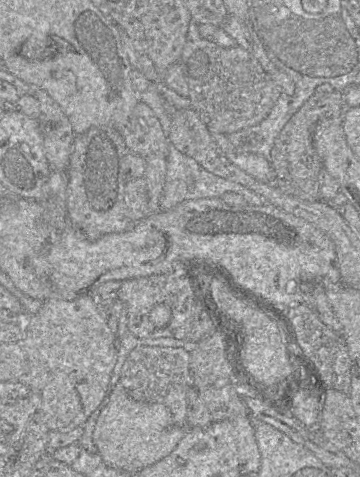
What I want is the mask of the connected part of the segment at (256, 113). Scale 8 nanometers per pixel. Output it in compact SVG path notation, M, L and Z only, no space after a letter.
M193 19L189 24L180 65L189 86L191 106L211 133L228 135L260 123L282 93L250 51L237 44L224 48L202 38Z

